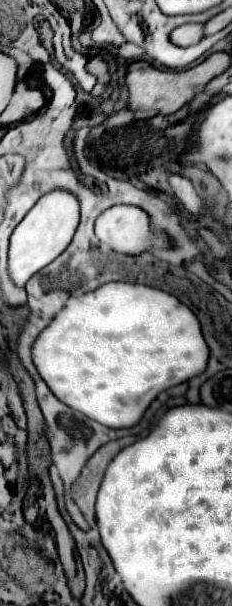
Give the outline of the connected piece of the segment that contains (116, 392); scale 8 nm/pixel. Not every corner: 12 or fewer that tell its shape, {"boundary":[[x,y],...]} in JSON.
{"boundary":[[107,282],[31,348],[71,410],[135,426],[207,366],[175,296]]}

